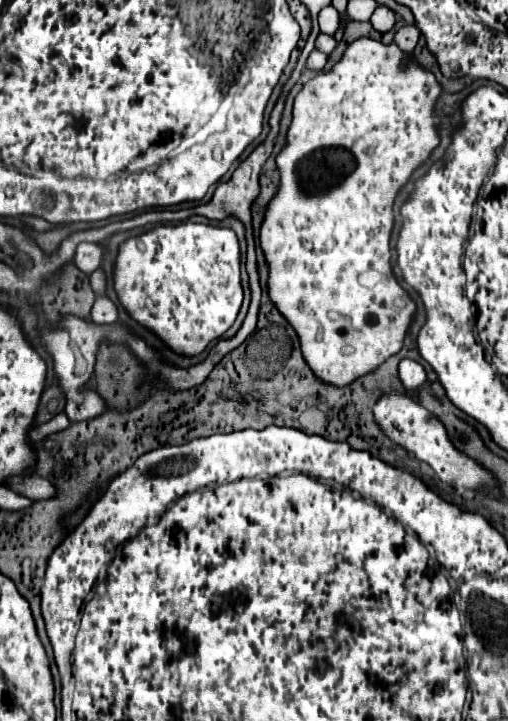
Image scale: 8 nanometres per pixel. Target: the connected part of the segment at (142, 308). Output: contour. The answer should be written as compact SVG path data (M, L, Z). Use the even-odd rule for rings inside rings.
M190 220L179 223L177 226L172 224L157 225L151 228L149 232L145 232L143 236L129 238L127 242L123 242L119 246L119 254L117 254L117 260L115 260L115 290L119 294L121 304L127 308L127 312L139 324L143 324L149 330L153 330L155 334L159 334L159 338L167 346L171 346L175 352L181 352L181 354L187 354L187 356L195 356L195 354L203 352L211 340L217 340L223 332L227 332L231 328L231 324L235 322L237 314L239 314L239 308L241 308L241 302L243 302L243 286L241 286L241 248L239 248L237 234L231 228L209 226L209 224L194 223Z

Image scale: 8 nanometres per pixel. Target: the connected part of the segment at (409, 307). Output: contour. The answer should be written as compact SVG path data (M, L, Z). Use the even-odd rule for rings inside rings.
M359 38L359 40L355 40L347 46L341 62L337 62L331 72L321 72L305 84L305 88L297 94L295 104L293 104L293 122L289 126L287 146L277 156L277 166L279 166L279 172L281 172L281 186L279 186L277 196L269 202L267 212L265 212L265 220L263 220L263 226L261 226L261 246L263 246L265 258L269 262L269 296L275 302L275 306L279 308L279 312L297 330L297 334L301 338L303 356L305 356L307 364L311 366L311 370L317 374L317 378L321 378L323 382L335 384L335 386L345 386L345 384L353 382L355 378L363 376L365 372L375 370L393 352L399 352L401 344L403 344L405 330L409 328L409 322L415 314L415 302L397 284L397 280L393 276L392 250L390 248L391 230L393 230L393 208L391 206L393 206L393 198L395 198L399 186L403 186L409 180L411 172L423 160L427 160L431 150L439 144L437 124L433 120L433 106L435 106L435 100L441 94L441 86L437 84L437 80L431 72L419 68L413 62L409 64L409 68L401 68L401 60L405 56L407 54L403 54L395 44L385 46L385 44L381 44L373 38ZM365 270L375 270L385 280L381 280L373 286L365 286L365 284L361 284L361 274Z

